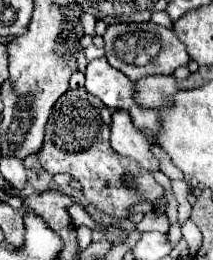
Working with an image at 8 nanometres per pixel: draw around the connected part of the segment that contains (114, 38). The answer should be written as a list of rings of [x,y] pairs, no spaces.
[[[154,23],[108,25],[104,33],[104,41],[106,41],[104,49],[108,63],[120,69],[124,75],[128,75],[132,81],[138,81],[140,77],[148,77],[148,75],[172,75],[176,67],[186,65],[190,61],[186,47],[180,45],[180,39],[174,35],[174,31]]]

